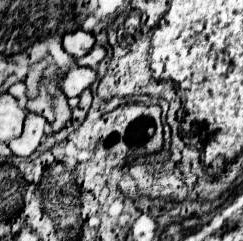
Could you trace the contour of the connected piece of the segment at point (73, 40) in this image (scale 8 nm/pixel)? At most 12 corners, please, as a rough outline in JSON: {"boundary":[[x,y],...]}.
{"boundary":[[85,30],[63,36],[63,48],[81,58],[95,46],[95,36]]}

